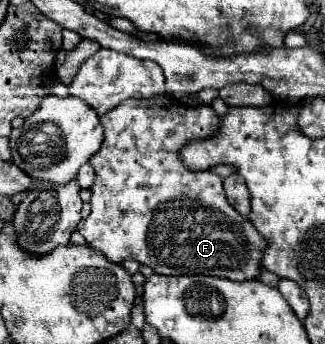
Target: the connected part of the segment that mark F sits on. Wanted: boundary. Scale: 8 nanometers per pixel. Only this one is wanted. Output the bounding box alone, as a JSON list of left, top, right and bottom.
[78,99,266,281]

